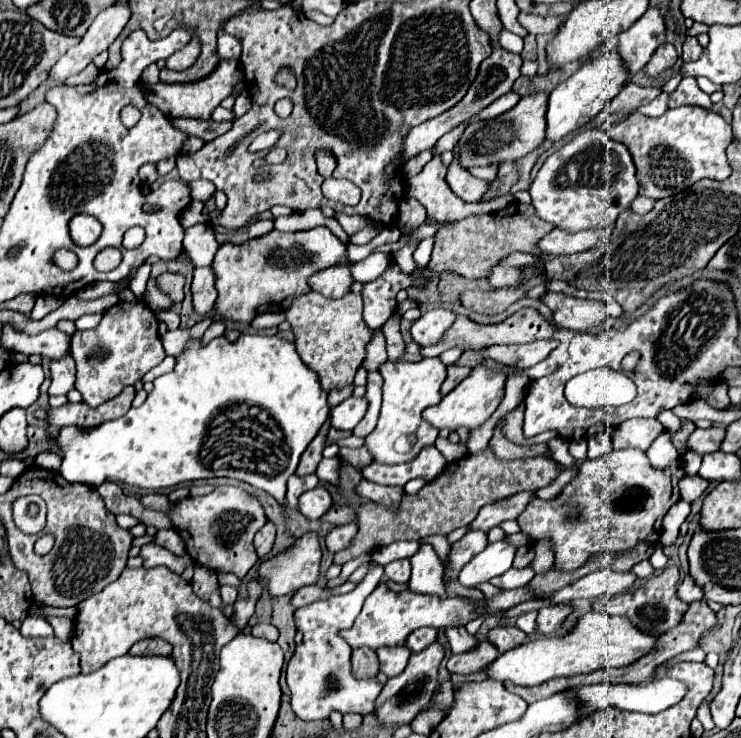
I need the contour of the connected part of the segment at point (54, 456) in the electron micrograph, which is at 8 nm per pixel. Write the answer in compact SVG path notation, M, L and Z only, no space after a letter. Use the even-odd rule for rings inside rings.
M47 449L47 451L41 451L41 453L37 455L35 463L37 463L39 467L45 467L45 469L53 469L53 471L57 471L57 469L61 467L61 457L59 457L57 451Z

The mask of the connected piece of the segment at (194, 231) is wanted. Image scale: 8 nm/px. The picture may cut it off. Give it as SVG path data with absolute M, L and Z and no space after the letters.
M201 221L201 223L185 229L183 249L189 253L195 267L211 265L213 255L215 255L217 247L219 247L219 243L215 241L215 235L209 235L209 231L213 233L213 227L211 227L209 221Z

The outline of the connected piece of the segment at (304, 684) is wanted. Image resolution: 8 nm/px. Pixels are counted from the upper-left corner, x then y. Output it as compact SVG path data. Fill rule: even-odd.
M371 561L367 575L357 583L355 591L311 603L295 611L295 625L297 631L303 633L303 645L295 649L295 655L287 665L287 685L291 689L291 707L297 717L305 721L327 719L333 709L341 713L355 711L359 715L373 713L373 703L381 691L381 685L377 683L377 679L353 679L349 663L351 651L349 645L339 637L339 631L353 625L365 597L377 587L381 577L383 565Z

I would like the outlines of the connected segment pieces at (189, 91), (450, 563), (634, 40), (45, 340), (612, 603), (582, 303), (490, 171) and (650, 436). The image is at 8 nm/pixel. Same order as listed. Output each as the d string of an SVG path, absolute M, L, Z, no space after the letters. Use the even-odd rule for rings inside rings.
M221 59L219 65L213 69L213 73L209 73L207 77L203 77L201 81L191 81L191 83L155 83L155 85L147 85L143 83L143 95L147 99L149 105L159 107L167 117L195 117L195 119L209 119L211 111L233 91L233 85L237 85L237 81L243 77L241 73L241 63L237 59Z
M467 531L457 543L451 545L451 551L447 553L447 559L443 561L443 567L445 567L443 581L448 597L461 596L478 600L485 598L480 590L464 588L457 581L459 571L485 547L487 547L487 533L483 531Z
M647 9L645 17L637 21L631 29L619 35L617 55L623 59L629 77L633 77L651 57L651 53L665 43L665 21L657 9Z
M5 325L1 343L9 351L21 351L27 355L39 353L41 357L47 357L53 361L53 359L63 359L69 353L71 337L59 329L47 329L39 335L25 335Z
M667 567L663 569L663 573L651 577L643 587L617 595L617 597L603 597L603 599L595 599L593 609L601 611L601 613L609 613L609 615L619 615L619 617L627 617L637 629L641 629L647 635L663 635L669 629L677 627L683 621L683 615L687 611L689 605L681 603L681 599L677 597L677 581L679 581L679 569L677 567Z
M547 293L543 303L553 311L553 323L565 325L569 329L587 331L593 327L601 327L607 319L605 305L601 301L591 299L575 299L563 293Z
M475 167L475 169L469 169L469 173L473 177L485 179L485 181L493 181L497 175L497 167Z
M629 419L621 423L613 435L613 449L641 449L647 451L651 443L663 433L663 425L657 419Z

